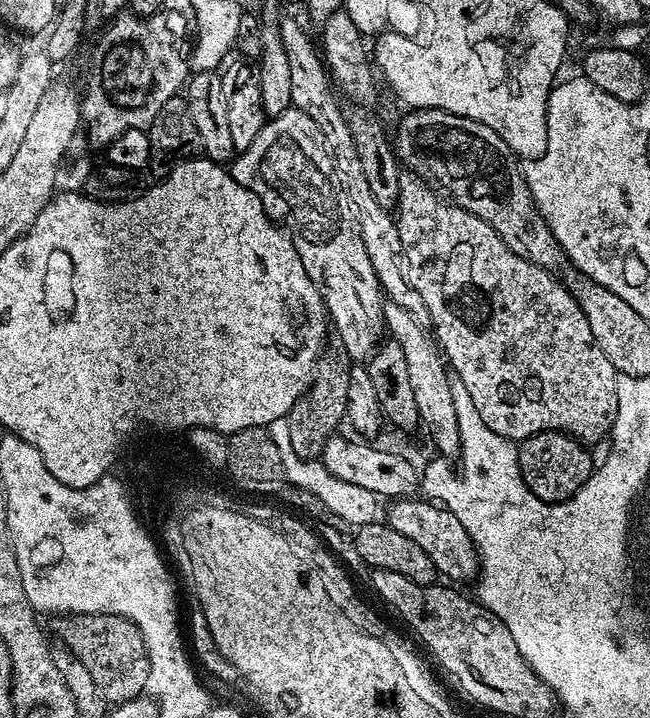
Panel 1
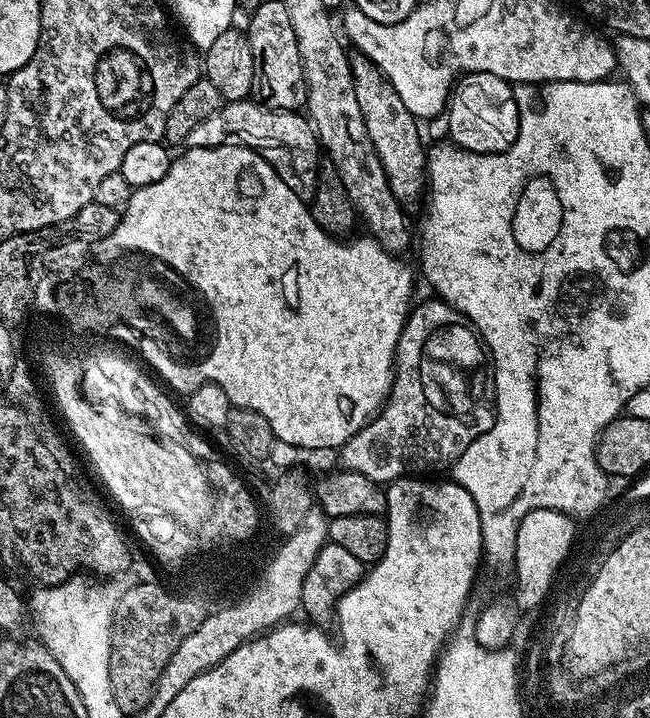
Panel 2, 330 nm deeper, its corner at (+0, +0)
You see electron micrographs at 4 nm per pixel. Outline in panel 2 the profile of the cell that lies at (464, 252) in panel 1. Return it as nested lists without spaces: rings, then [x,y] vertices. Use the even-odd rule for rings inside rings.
[[[353,55],[350,63],[354,98],[358,98],[358,110],[362,110],[366,134],[370,134],[370,142],[382,162],[382,170],[386,170],[390,190],[401,204],[411,206],[426,192],[426,144],[420,141],[421,125],[410,114],[410,110],[402,106],[402,98],[398,98],[394,86],[390,86],[390,82],[380,72],[380,67],[370,62],[368,56]]]

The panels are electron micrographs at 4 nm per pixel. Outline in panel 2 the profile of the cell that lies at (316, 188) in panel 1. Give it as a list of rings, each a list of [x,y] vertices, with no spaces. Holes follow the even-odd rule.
[[[252,98],[234,100],[225,103],[214,114],[210,114],[210,118],[206,118],[206,122],[202,122],[191,132],[186,144],[189,148],[213,148],[219,144],[229,143],[230,138],[235,143],[243,144],[245,148],[253,148],[263,160],[270,162],[270,166],[278,174],[278,178],[282,178],[282,182],[286,182],[286,186],[290,186],[290,190],[294,190],[294,194],[308,198],[316,191],[316,177],[322,163],[322,149],[316,138],[316,129],[299,111],[281,112],[274,108],[266,108]]]

